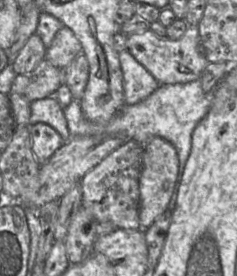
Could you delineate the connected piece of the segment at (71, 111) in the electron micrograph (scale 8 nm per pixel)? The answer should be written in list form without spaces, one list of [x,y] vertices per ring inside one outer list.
[[[202,73],[201,77],[189,83],[160,85],[150,96],[136,104],[125,104],[107,123],[94,123],[87,120],[82,112],[80,100],[72,102],[63,109],[71,136],[110,134],[123,144],[135,140],[145,145],[158,136],[171,143],[179,159],[177,186],[183,175],[186,161],[191,152],[192,134],[198,123],[207,115],[211,106],[211,95],[221,81],[220,75]]]

